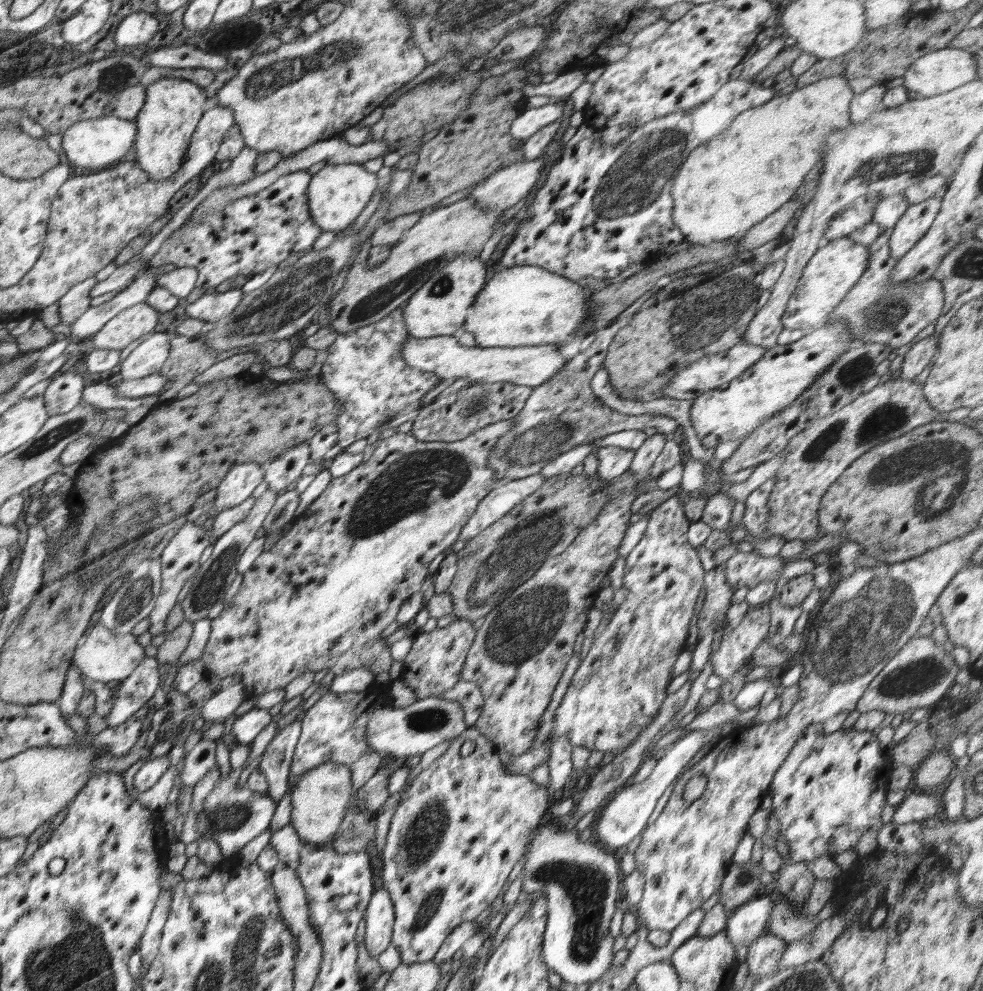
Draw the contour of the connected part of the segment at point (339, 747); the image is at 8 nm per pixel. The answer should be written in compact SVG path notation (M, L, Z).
M372 684L362 692L336 694L328 690L306 711L303 721L300 722L300 725L303 726L290 767L288 791L277 802L277 807L269 826L272 833L280 830L283 826L290 825L292 788L298 784L300 776L308 774L308 770L315 769L316 766L330 762L350 767L362 756L374 752L370 749L370 745L366 743L366 724L368 724L368 720L372 718L372 714L376 710L393 706L392 698L389 697L389 688L389 684Z

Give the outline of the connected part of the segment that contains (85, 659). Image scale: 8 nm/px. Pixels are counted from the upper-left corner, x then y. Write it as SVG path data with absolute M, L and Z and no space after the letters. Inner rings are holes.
M96 622L92 630L86 635L84 644L75 649L74 660L81 674L88 680L107 683L120 682L128 678L132 671L146 658L145 648L137 641L137 636L131 632L128 634L116 634L114 630Z

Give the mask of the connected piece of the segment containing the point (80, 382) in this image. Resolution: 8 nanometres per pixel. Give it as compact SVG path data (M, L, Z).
M62 370L52 378L41 397L44 399L45 407L49 417L70 412L82 396L85 384L89 378L78 375L72 371Z

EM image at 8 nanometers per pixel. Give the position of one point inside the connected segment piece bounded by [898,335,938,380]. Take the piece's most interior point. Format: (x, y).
(922, 352)

